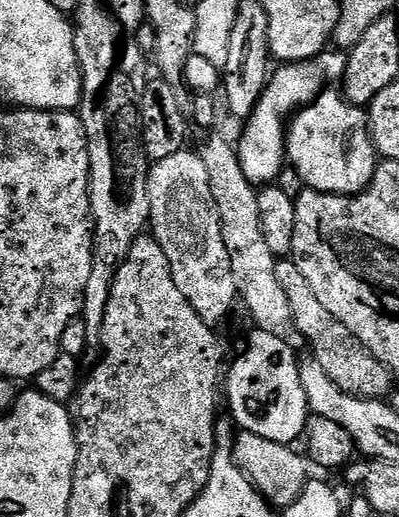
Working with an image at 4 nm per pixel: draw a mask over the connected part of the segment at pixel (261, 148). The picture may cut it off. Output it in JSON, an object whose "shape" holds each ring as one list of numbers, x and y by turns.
{"shape":[[325,49,324,52,300,63,281,64,271,72,268,83,259,97,254,113,245,122,242,137,236,148,242,171,255,187,273,184,280,176,286,163,286,122,301,107,313,102,328,86,344,78,348,54,342,49]]}

